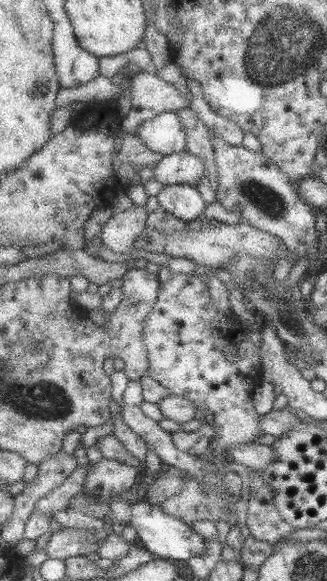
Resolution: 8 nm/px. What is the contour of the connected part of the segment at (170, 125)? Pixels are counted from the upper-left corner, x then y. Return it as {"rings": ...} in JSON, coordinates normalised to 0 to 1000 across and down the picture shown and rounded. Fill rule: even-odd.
{"rings":[[[508,191],[477,203],[443,207],[416,224],[440,248],[465,260],[498,267],[554,263],[572,250],[572,227],[554,203],[535,193]]]}

